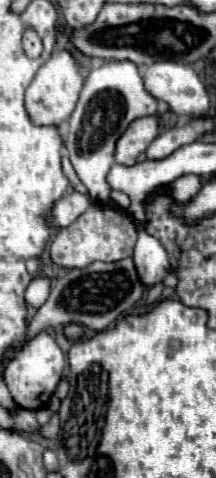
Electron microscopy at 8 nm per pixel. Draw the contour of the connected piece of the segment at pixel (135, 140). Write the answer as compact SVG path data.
M140 117L138 121L132 121L126 129L126 133L116 141L114 161L122 165L136 163L136 157L146 151L150 141L158 135L158 117Z

